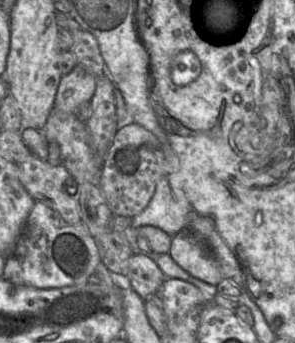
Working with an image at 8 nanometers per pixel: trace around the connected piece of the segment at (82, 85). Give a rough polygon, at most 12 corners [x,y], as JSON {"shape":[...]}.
{"shape":[[77,66],[62,75],[53,108],[74,113],[90,102],[97,78]]}

